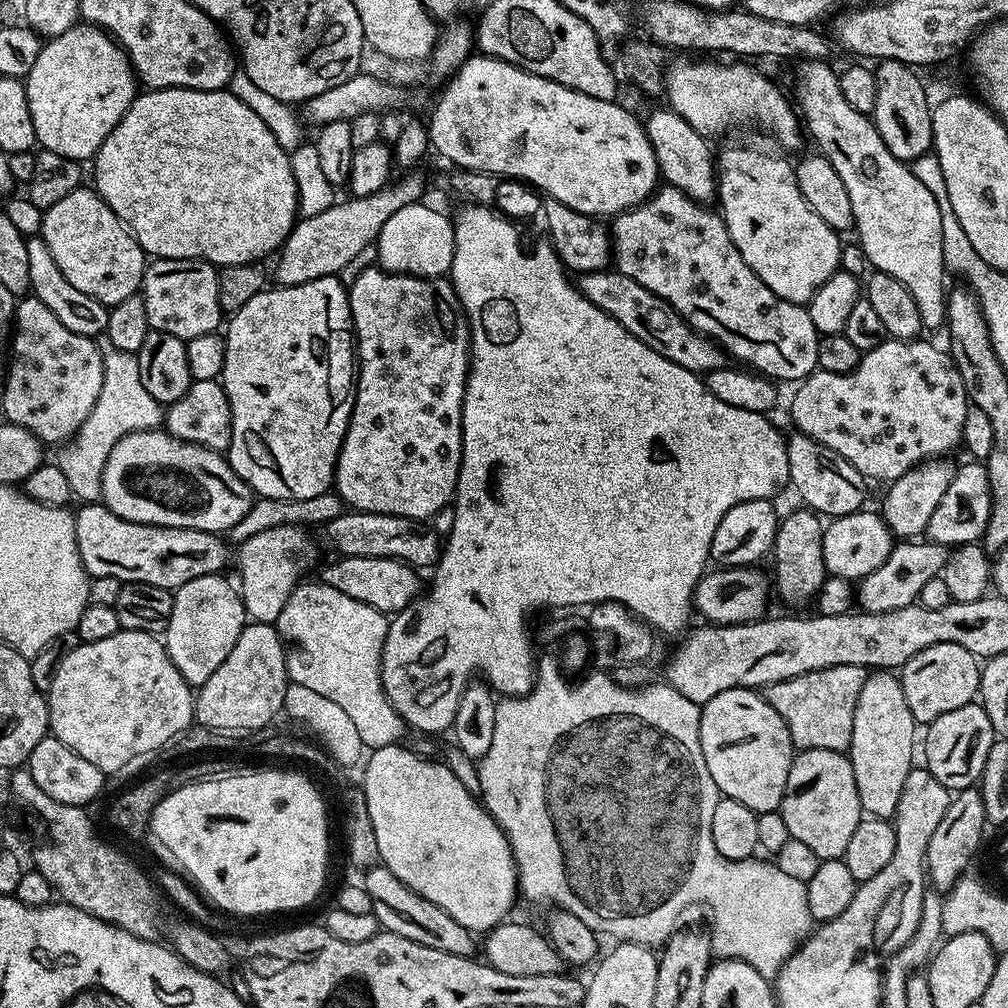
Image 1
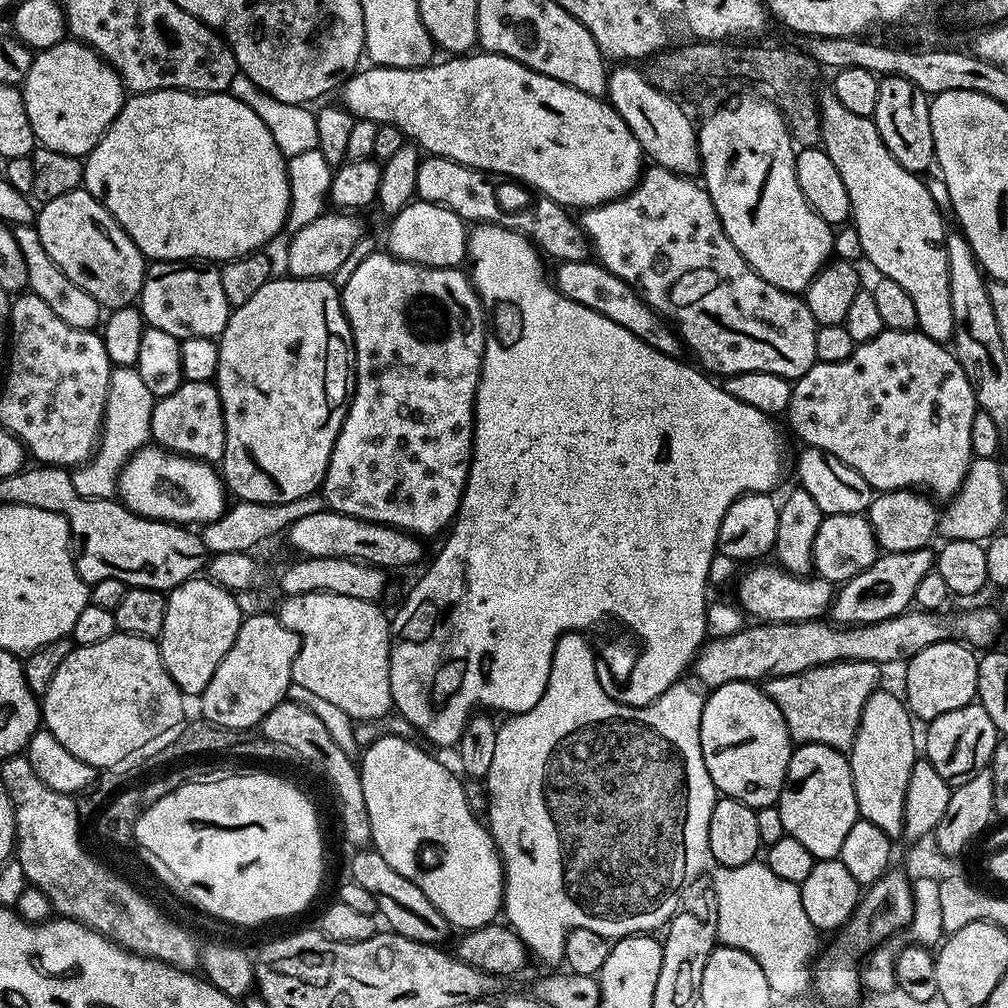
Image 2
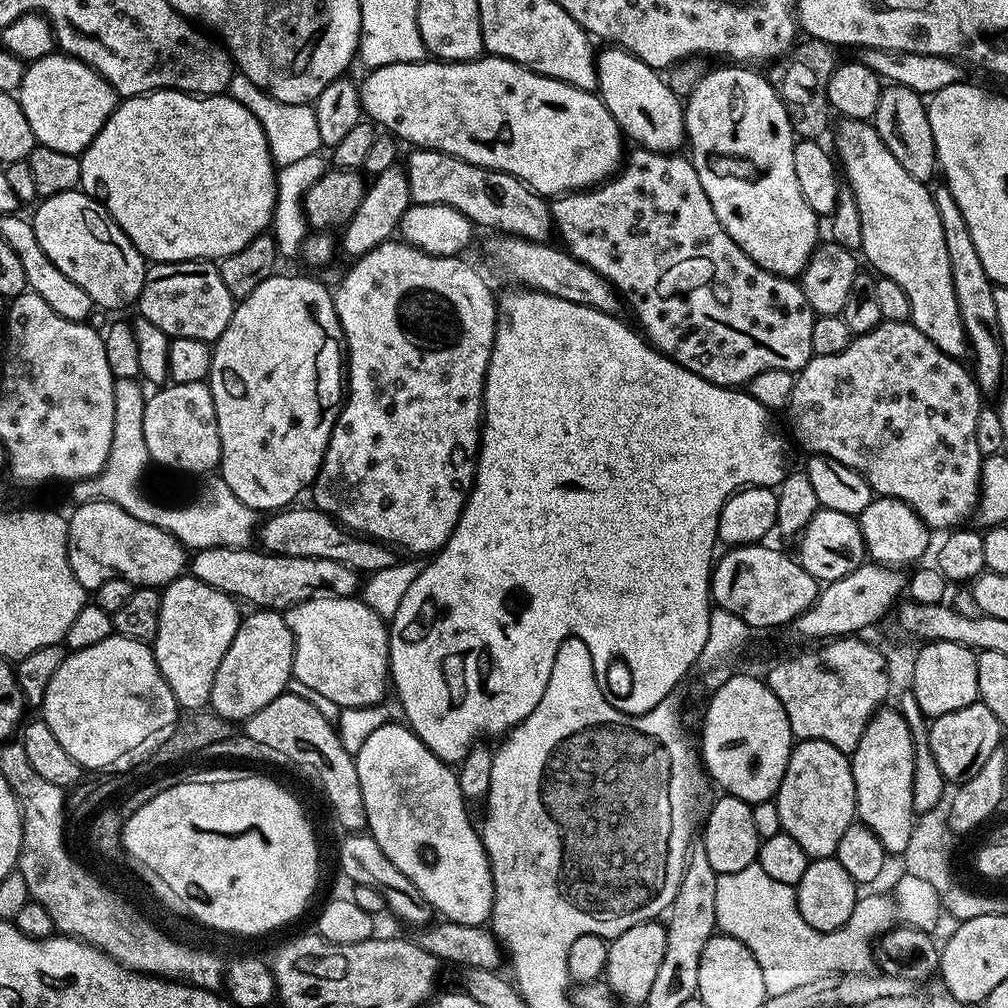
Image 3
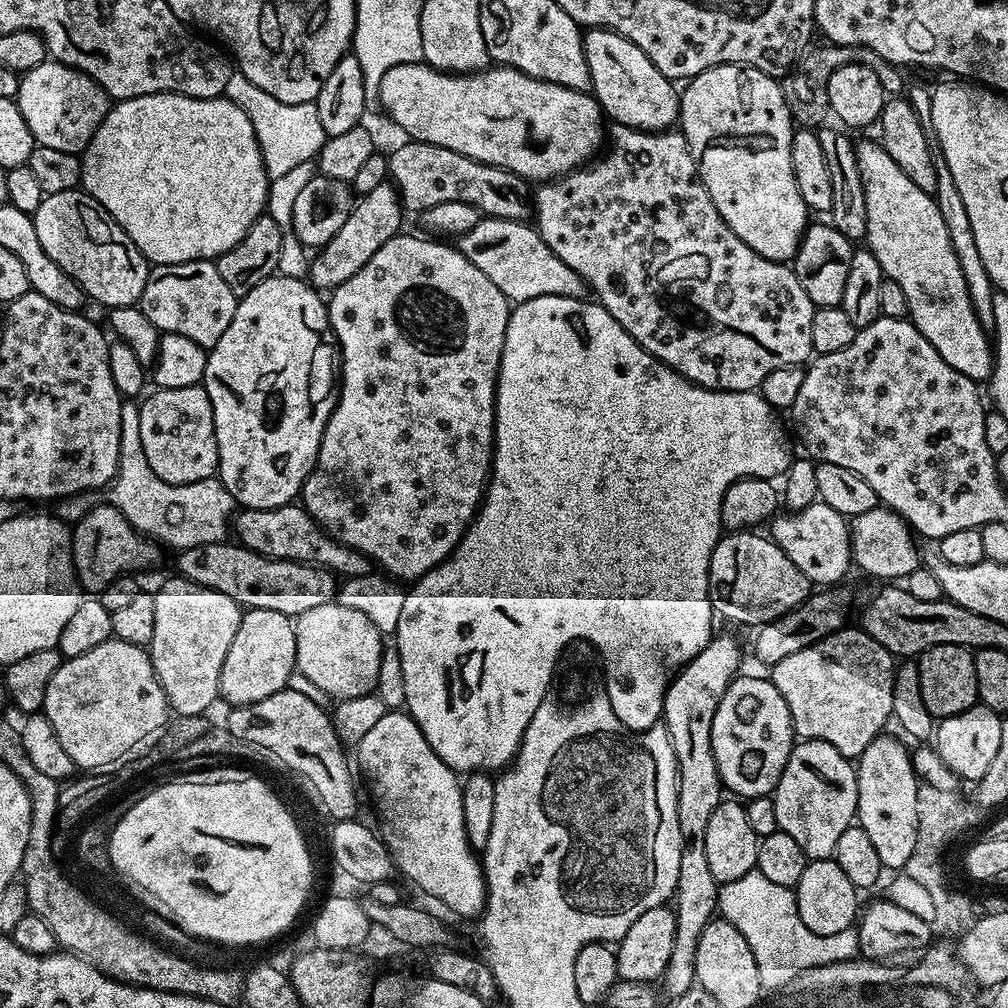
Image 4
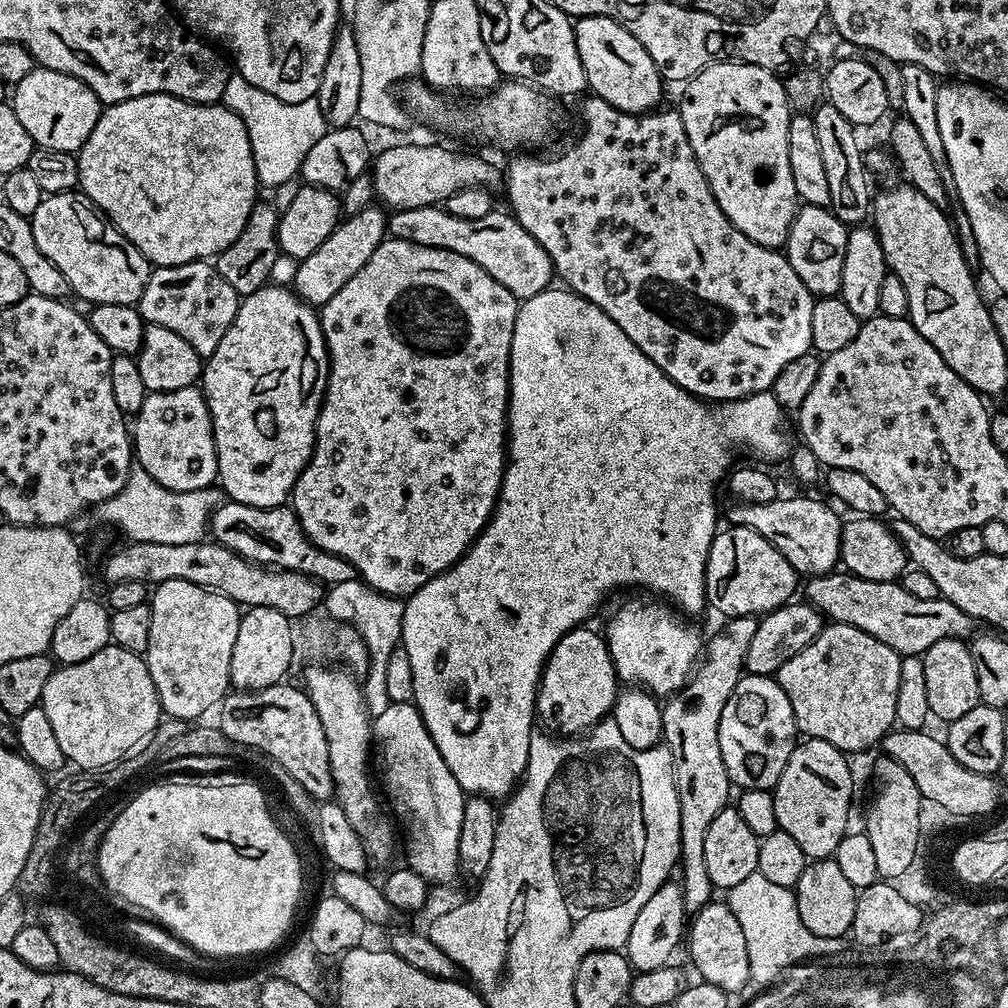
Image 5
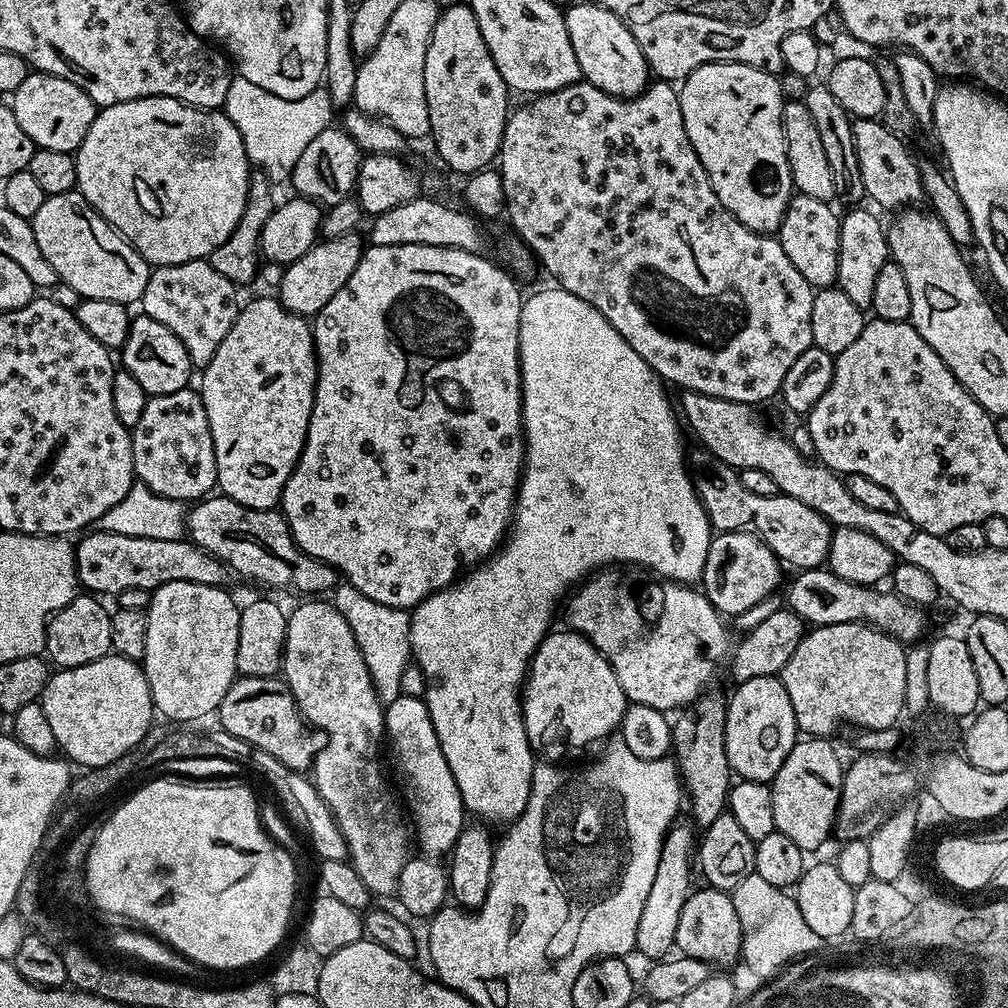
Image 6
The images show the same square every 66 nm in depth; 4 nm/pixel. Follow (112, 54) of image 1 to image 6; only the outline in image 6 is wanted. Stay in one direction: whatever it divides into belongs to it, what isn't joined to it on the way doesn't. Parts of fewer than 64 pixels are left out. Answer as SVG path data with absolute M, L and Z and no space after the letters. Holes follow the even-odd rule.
M37 71L29 74L26 82L11 93L10 107L14 118L18 118L18 126L30 134L37 148L70 153L75 153L86 138L86 130L90 130L98 111L98 105L81 88L74 86L74 82Z

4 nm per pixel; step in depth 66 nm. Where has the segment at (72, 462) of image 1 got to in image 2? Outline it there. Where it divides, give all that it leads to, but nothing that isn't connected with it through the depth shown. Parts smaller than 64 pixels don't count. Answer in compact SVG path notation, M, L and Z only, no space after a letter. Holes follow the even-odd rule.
M134 366L111 369L100 442L89 460L72 472L72 485L76 493L88 500L111 500L117 495L120 471L137 450L152 440L152 411L156 402L157 397L150 394L146 382L142 382L142 374L138 374Z

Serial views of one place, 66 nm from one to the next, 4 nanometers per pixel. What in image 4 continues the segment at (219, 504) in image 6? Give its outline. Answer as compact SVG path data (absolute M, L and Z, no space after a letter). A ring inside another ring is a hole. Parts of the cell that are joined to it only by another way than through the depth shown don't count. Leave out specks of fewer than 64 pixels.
M296 502L277 508L244 508L235 517L234 536L245 548L263 556L275 560L297 560L303 564L317 564L340 578L358 578L359 575L370 575L374 572L373 561L328 535L316 523L314 517Z

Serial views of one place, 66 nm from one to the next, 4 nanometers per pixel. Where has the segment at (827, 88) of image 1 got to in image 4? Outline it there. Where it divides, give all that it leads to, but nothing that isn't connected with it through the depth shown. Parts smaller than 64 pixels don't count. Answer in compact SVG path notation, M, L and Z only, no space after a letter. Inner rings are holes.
M872 140L859 141L855 145L858 174L862 176L862 190L866 194L867 251L878 258L878 266L882 266L885 277L902 286L902 294L906 294L908 303L908 316L926 342L930 342L930 346L934 346L934 350L938 350L938 354L942 354L958 374L966 374L966 378L977 382L987 381L994 367L994 344L974 314L974 306L966 290L966 278L962 278L962 266L958 266L954 246L950 246L950 234L946 234L946 222L942 222L936 197L926 190L918 190L918 186L906 178L902 166L886 154L884 145Z

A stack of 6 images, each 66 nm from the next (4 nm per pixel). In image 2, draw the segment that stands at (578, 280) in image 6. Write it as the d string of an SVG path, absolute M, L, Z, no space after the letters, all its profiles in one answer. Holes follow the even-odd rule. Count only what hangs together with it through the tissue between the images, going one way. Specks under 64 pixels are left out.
M648 166L641 171L640 180L628 193L618 197L617 200L600 204L596 208L583 209L579 213L578 223L584 229L584 234L588 237L591 251L599 264L606 270L610 270L610 274L622 278L622 282L626 282L632 288L635 288L641 298L654 311L659 312L661 316L671 321L682 341L683 347L687 351L689 348L696 355L697 361L695 360L695 363L705 373L715 374L720 378L727 378L737 376L743 372L749 372L750 370L766 370L766 374L778 374L795 382L799 380L802 374L806 374L806 370L810 370L812 365L817 363L814 338L816 337L818 325L814 314L810 314L810 310L804 305L803 299L797 293L787 292L778 286L770 286L770 282L766 282L766 278L758 275L742 258L742 254L738 254L734 242L730 242L730 238L714 210L714 202L708 197L708 192L704 188L703 183L687 176L679 176L677 172L671 172L659 166Z

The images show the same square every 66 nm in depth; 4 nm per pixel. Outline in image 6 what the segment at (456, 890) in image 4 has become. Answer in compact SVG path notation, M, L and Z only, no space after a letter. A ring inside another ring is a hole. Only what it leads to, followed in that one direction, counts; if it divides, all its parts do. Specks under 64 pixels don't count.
M401 694L385 707L384 730L390 744L392 740L396 760L404 771L403 799L414 825L415 839L416 836L420 839L421 846L428 851L425 853L451 853L458 834L465 826L466 813L462 798L458 794L458 786L454 782L454 774L450 774L450 766L446 766L446 758L440 749L428 705L419 695Z

